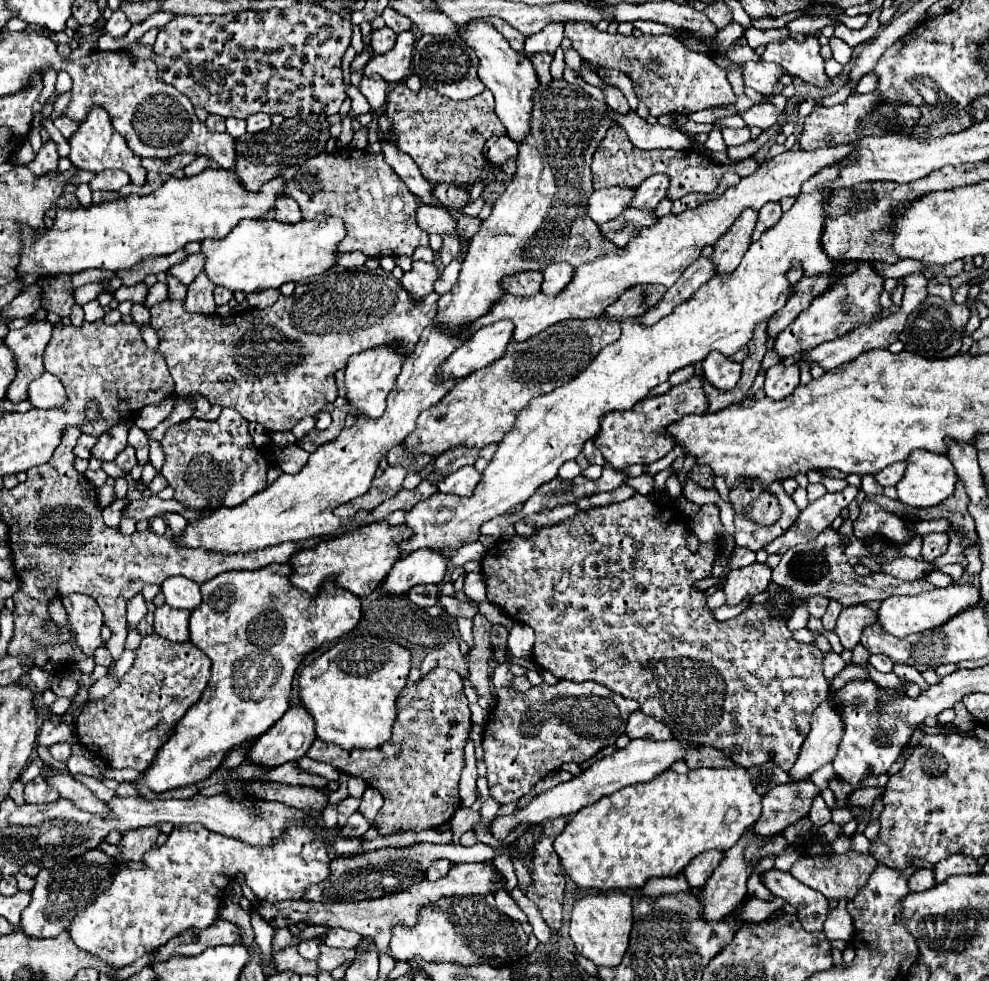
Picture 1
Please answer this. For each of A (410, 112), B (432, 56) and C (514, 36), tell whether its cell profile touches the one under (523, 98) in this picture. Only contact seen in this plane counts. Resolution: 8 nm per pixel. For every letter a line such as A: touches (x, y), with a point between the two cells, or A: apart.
A: touches (495, 111)
B: touches (476, 57)
C: touches (503, 36)

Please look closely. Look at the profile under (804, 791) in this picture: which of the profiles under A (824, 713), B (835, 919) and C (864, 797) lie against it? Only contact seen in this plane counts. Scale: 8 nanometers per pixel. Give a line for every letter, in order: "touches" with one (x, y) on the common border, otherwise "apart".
A: touches (800, 780)
B: apart
C: apart

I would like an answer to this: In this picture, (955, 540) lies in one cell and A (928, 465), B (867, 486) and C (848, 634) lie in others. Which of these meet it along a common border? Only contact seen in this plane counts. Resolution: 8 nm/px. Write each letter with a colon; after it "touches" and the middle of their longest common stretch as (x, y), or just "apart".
A: touches (929, 506)
B: touches (875, 495)
C: apart

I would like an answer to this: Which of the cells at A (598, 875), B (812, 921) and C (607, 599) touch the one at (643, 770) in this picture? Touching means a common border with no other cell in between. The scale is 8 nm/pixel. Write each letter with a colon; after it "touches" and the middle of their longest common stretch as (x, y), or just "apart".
A: touches (620, 789)
B: apart
C: touches (682, 741)

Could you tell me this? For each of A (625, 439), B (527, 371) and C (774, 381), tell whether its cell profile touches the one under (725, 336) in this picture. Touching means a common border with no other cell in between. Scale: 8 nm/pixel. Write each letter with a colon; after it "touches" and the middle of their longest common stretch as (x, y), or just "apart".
A: touches (617, 410)
B: touches (598, 353)
C: apart

